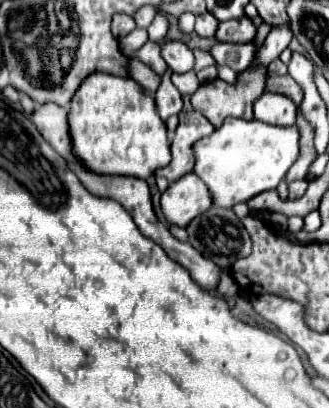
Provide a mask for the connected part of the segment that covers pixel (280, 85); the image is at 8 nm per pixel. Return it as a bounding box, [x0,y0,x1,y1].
[267,74,303,102]

